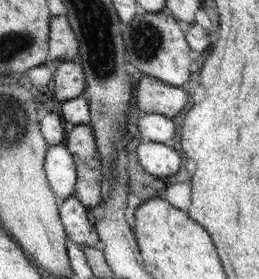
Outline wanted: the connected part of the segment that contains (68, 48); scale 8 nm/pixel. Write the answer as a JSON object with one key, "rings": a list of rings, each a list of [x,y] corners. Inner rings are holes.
{"rings":[[[66,16],[50,19],[49,55],[58,61],[78,60],[79,41]]]}

